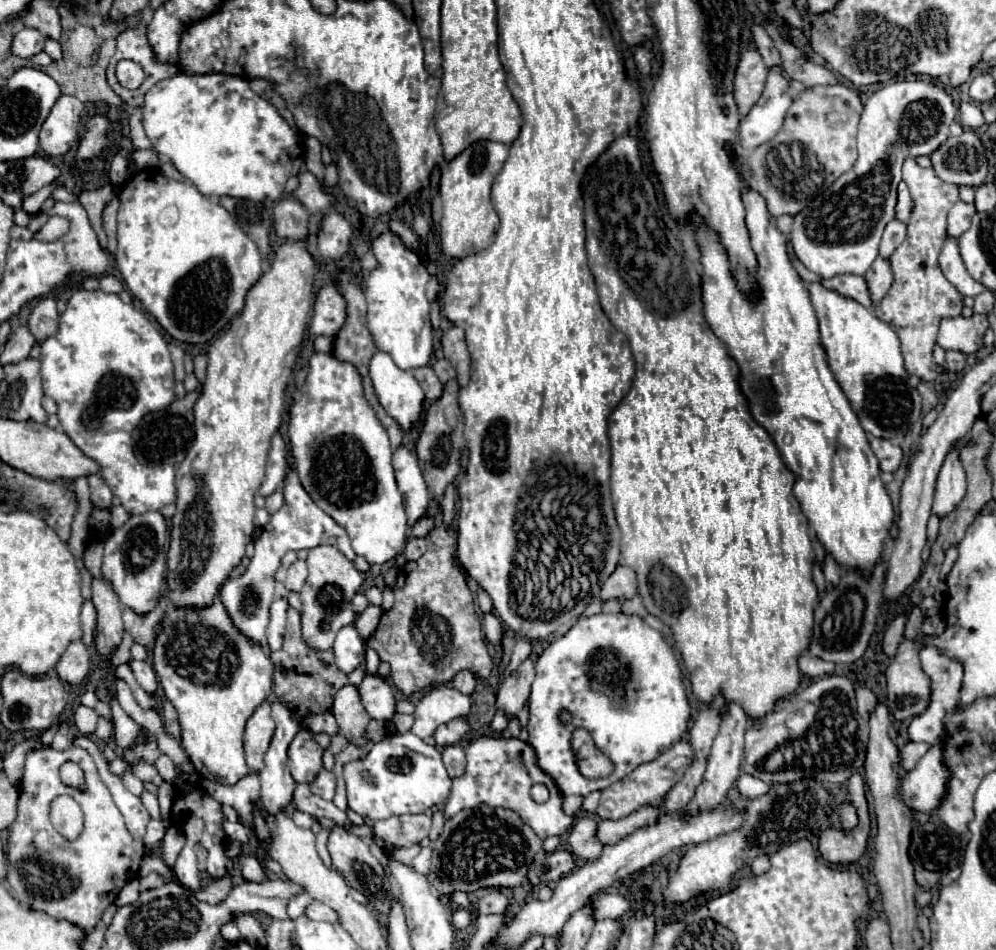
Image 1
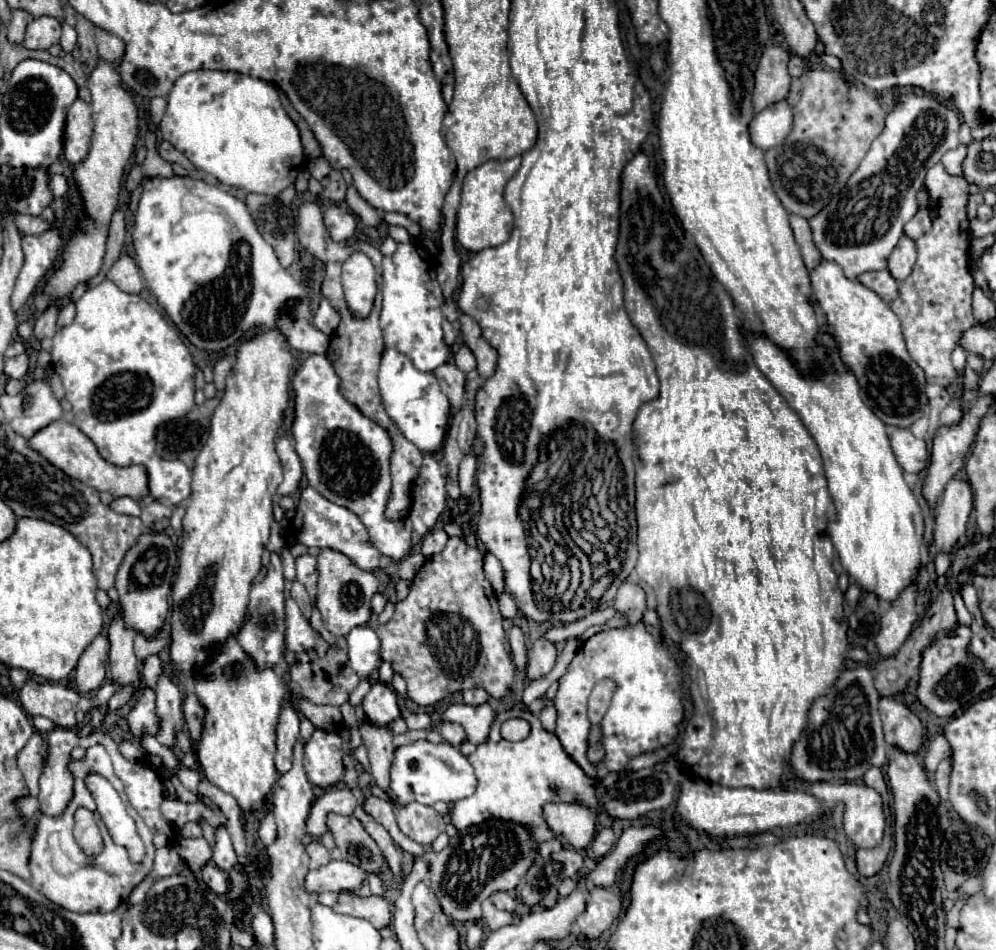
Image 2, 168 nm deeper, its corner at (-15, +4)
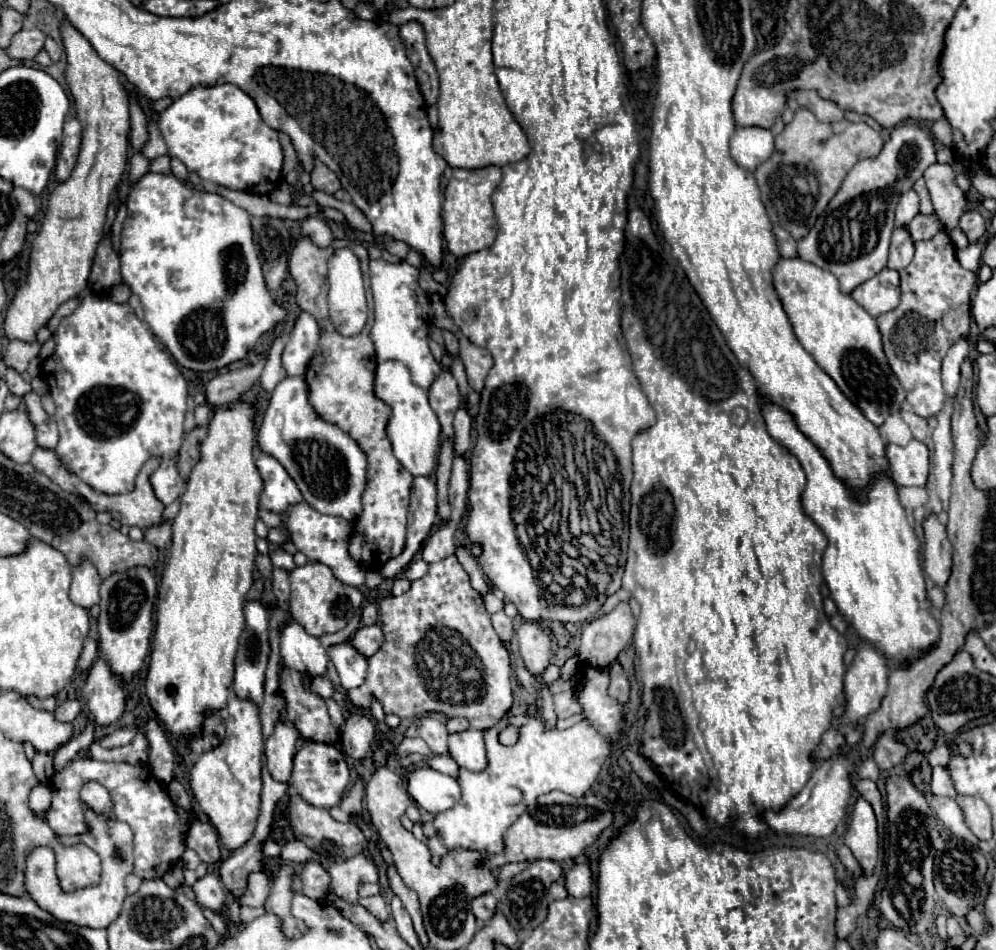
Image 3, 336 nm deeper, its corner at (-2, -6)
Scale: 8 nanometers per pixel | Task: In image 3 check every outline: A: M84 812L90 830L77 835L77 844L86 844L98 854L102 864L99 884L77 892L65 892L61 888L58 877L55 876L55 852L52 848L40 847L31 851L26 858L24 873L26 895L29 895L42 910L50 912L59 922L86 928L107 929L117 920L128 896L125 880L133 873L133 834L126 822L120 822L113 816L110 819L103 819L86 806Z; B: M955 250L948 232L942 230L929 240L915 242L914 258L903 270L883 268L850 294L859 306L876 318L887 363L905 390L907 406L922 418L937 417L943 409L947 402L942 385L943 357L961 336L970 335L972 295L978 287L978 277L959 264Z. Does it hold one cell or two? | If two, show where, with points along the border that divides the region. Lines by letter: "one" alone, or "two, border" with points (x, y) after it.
A: one
B: two, border (899, 271), (899, 302), (894, 308), (881, 313), (876, 318)

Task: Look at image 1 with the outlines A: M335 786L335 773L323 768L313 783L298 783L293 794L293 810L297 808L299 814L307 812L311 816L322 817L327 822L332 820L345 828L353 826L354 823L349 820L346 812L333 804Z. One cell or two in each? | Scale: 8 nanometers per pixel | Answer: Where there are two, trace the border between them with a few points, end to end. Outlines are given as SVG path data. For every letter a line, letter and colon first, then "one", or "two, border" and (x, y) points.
A: two, border (310, 784), (309, 788), (313, 792), (332, 801)

